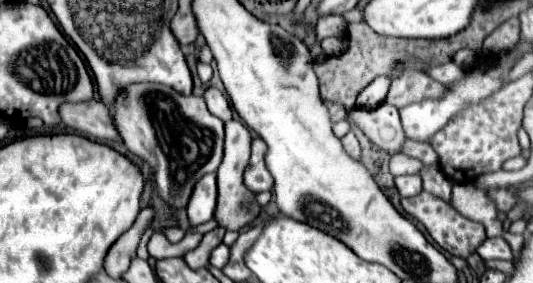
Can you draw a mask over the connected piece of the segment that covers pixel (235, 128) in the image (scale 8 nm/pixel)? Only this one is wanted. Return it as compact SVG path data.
M238 118L226 122L224 158L216 172L218 174L218 204L216 204L216 212L214 212L214 220L218 222L218 226L222 226L226 230L240 230L240 228L248 226L262 210L260 204L254 200L256 194L252 190L248 190L242 180L242 174L250 160L250 140L252 140L250 130Z

